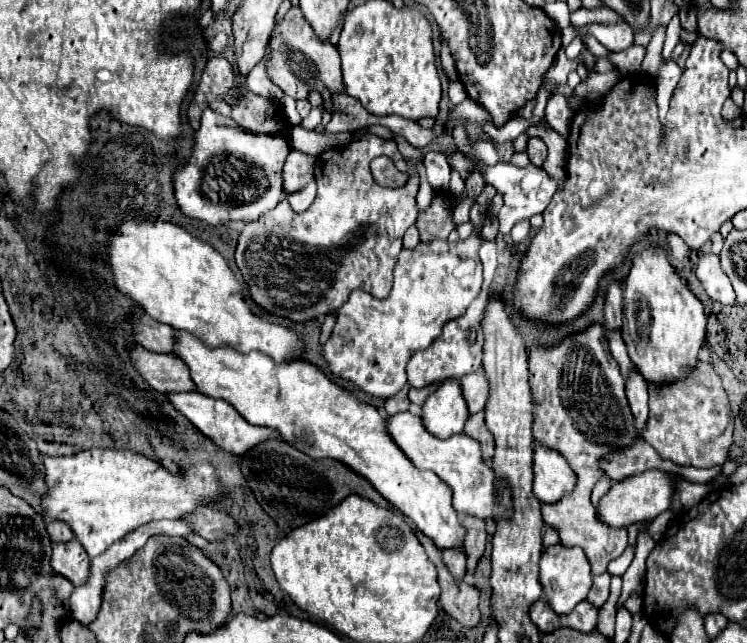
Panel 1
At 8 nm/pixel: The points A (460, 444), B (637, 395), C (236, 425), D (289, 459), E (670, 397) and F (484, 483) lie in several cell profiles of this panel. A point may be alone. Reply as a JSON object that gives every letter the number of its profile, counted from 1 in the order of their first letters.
{"A":1,"B":2,"C":3,"D":4,"E":5,"F":1}

